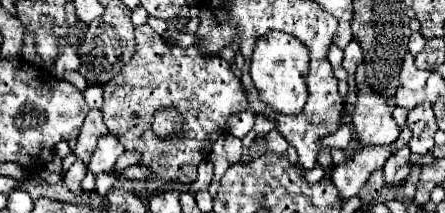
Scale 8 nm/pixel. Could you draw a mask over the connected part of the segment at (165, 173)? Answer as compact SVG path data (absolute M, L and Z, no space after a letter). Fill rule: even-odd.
M148 24L138 26L134 34L136 52L128 68L122 68L122 72L106 84L102 114L108 130L118 136L122 146L142 152L142 164L152 166L154 176L146 184L150 192L156 192L170 180L194 180L198 164L212 152L212 144L218 140L228 116L246 110L248 100L240 80L224 58L212 56L212 60L200 60L200 50L196 46L172 46ZM162 106L178 106L186 118L182 136L176 140L160 140L152 132L152 114ZM192 132L196 134L192 136Z

